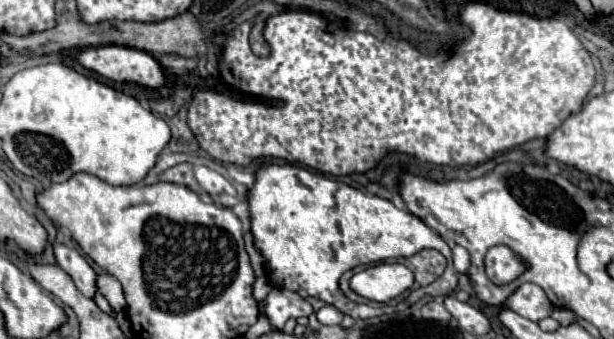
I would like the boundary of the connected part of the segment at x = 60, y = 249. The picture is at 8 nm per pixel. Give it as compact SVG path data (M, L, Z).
M54 244L54 258L56 258L56 264L64 272L70 274L76 288L84 296L92 298L96 292L96 272L88 266L88 262L82 258L82 254L64 244Z

